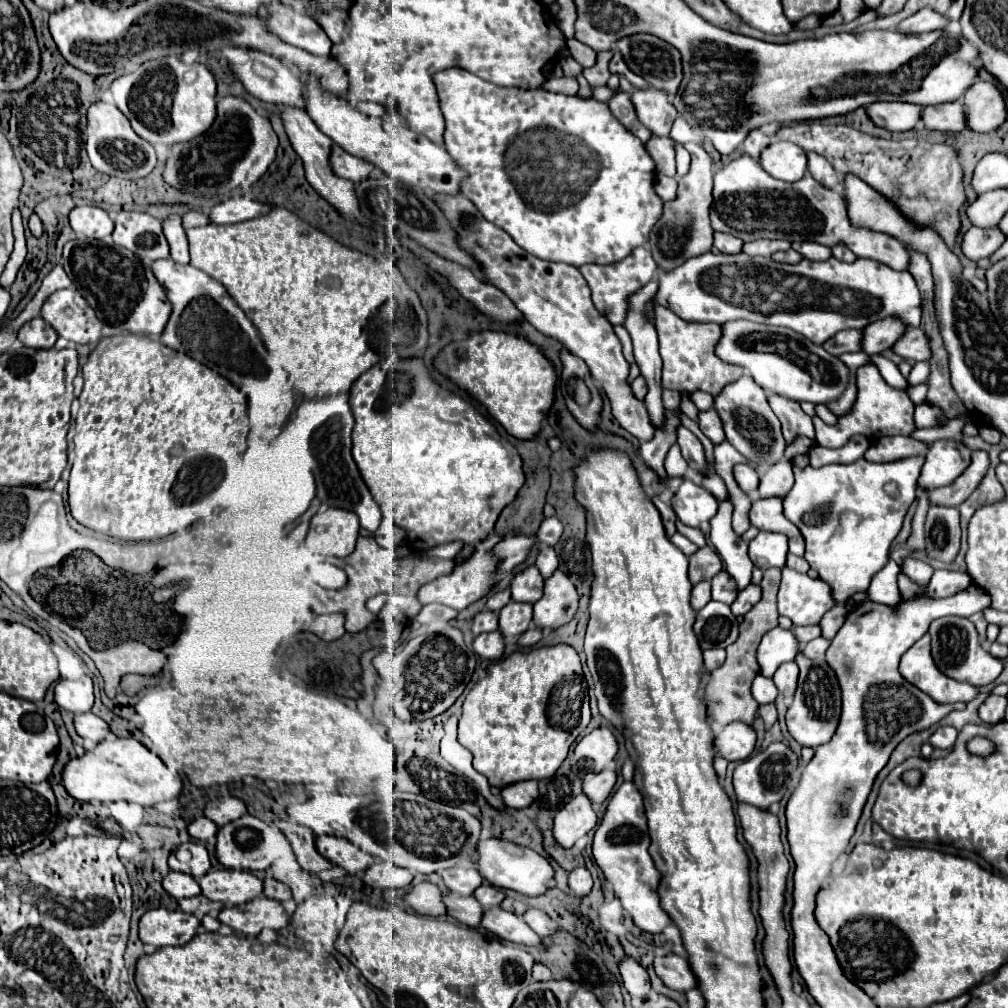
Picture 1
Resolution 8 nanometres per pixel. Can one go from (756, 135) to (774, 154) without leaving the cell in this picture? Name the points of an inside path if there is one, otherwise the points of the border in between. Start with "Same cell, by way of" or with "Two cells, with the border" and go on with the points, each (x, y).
Two cells, with the border (759, 161), (761, 151), (764, 150), (765, 147), (768, 147), (773, 139)

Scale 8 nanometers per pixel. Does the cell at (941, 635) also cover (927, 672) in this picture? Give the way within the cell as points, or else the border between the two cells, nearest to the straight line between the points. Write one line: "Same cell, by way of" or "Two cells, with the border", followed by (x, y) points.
Two cells, with the border (927, 633), (930, 639), (931, 655), (938, 670), (954, 680), (971, 684), (980, 690)

